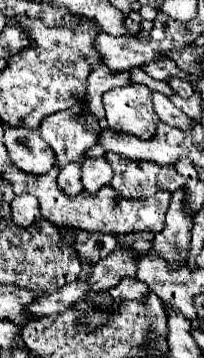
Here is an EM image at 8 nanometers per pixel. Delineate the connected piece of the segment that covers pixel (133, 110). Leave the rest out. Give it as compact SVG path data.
M128 84L108 90L102 102L112 130L128 132L142 140L150 140L152 132L156 132L160 120L152 106L152 90L146 84Z

